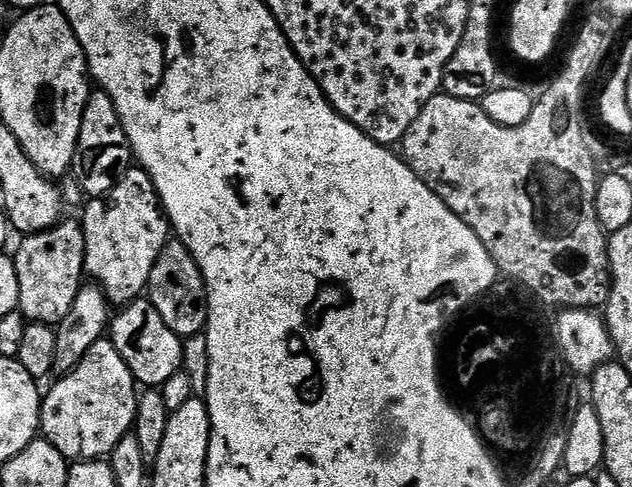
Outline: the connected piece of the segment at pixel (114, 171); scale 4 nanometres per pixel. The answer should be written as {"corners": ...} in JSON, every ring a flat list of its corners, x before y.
{"corners":[[101,91,91,92,84,107,84,119,80,119,80,139,76,143,72,177,78,180,78,185,86,192,87,198,103,197,108,191,112,191,114,184,126,174,131,165,128,135,124,135,120,115,116,115,112,99,108,99,108,95]]}

